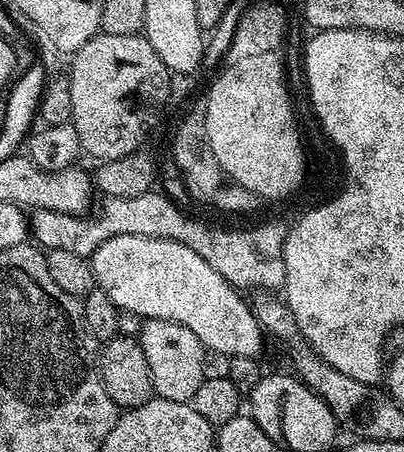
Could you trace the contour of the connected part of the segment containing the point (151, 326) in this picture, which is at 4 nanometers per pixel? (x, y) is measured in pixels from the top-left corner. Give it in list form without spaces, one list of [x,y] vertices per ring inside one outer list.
[[[144,319],[143,328],[139,331],[138,342],[145,354],[145,362],[149,362],[149,374],[154,395],[169,402],[188,403],[193,394],[197,394],[197,386],[205,378],[203,372],[203,343],[185,326],[172,320]]]

